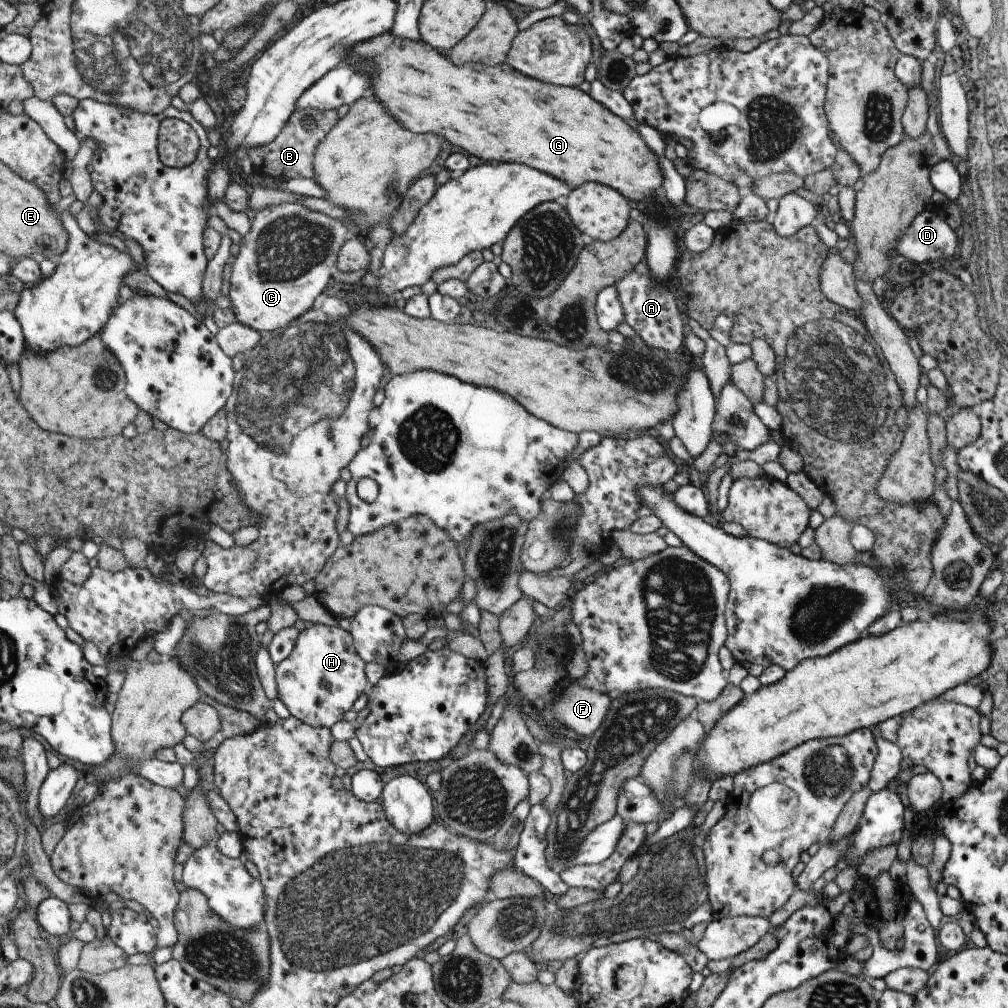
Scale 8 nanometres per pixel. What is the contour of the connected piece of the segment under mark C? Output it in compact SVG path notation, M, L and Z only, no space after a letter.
M298 202L271 205L253 213L252 217L251 230L241 238L240 251L232 261L230 290L225 303L235 311L239 322L261 334L285 330L311 308L319 292L324 292L335 268L339 246L345 240L345 226L341 220L310 211Z

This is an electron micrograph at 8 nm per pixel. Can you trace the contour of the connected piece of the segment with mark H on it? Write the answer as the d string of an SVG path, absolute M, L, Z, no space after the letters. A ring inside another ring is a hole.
M319 623L304 628L291 656L278 664L276 669L278 698L286 704L291 715L314 727L329 728L335 722L343 720L343 714L351 708L355 698L365 690L365 684L368 684L365 682L365 662L355 650L351 635L341 628Z

